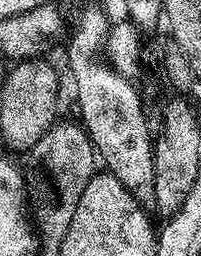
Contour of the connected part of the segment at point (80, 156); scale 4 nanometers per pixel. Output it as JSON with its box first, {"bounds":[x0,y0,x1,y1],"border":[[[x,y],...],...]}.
{"bounds":[33,122,97,233],"border":[[[54,122],[33,148],[36,161],[43,166],[44,173],[51,178],[51,187],[55,190],[55,207],[51,207],[47,211],[47,227],[57,233],[70,225],[85,185],[97,172],[97,166],[95,166],[97,152],[91,143],[87,128],[83,126],[82,122],[74,122]]]}

